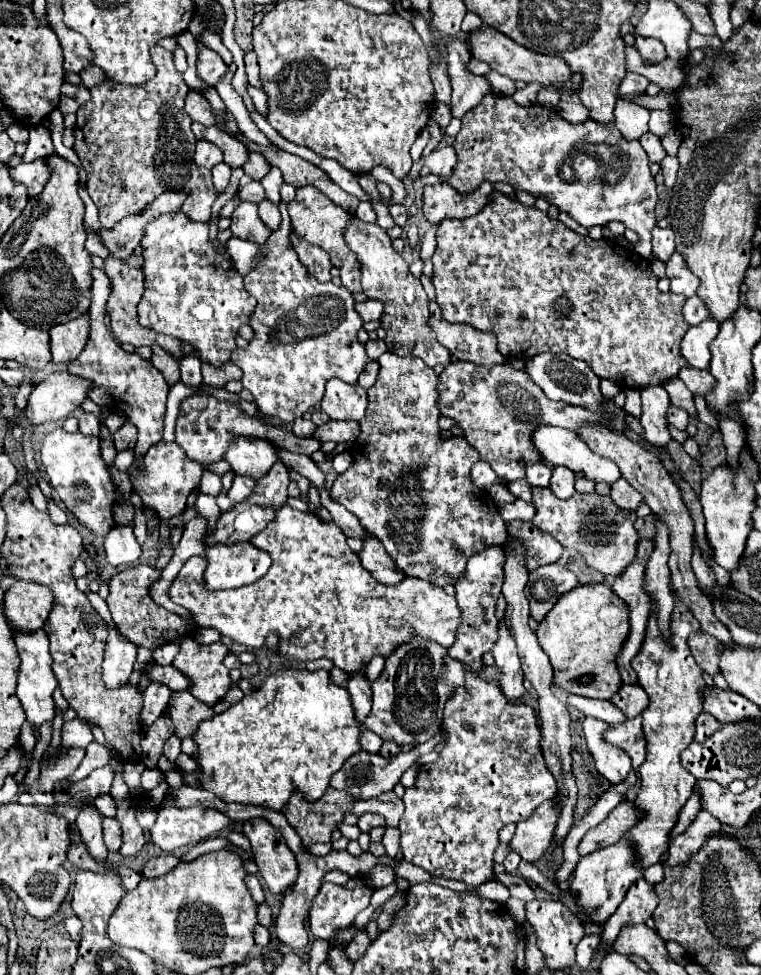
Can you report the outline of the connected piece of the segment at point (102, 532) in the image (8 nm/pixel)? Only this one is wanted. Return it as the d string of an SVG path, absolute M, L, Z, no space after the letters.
M57 428L47 434L41 448L41 462L49 476L51 486L59 494L67 510L87 528L93 536L105 538L113 528L111 506L115 496L115 486L111 484L109 470L101 458L101 446L95 436L83 436L81 432L69 434L63 428Z

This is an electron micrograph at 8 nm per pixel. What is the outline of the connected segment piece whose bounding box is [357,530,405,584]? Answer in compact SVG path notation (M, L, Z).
M367 532L367 538L363 540L363 548L359 550L359 560L363 564L365 570L371 572L371 576L375 580L379 580L381 584L399 584L405 576L395 568L391 556L387 556L383 544L379 544L379 540L375 540L375 536L371 532Z

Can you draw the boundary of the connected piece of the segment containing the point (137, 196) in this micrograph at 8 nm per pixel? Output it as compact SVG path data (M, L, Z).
M153 46L151 58L157 66L155 78L139 86L125 86L105 80L105 84L91 88L91 100L77 110L73 150L83 162L87 172L87 192L99 208L99 220L107 230L111 230L125 216L143 212L143 208L147 208L147 204L151 204L163 192L187 192L189 198L183 202L183 212L197 222L209 222L211 206L217 198L217 190L211 182L211 170L197 166L193 160L197 138L191 132L191 118L187 118L187 112L183 110L183 100L189 86L175 70L171 52L161 46Z

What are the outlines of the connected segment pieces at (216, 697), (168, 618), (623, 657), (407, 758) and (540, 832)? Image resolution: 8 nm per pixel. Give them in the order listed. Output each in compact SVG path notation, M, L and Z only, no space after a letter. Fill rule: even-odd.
M187 636L181 640L181 646L179 646L179 654L175 656L173 660L173 666L179 668L179 672L183 672L187 678L191 678L191 694L201 700L203 704L209 704L213 706L215 702L219 702L227 690L229 690L229 684L231 684L231 678L229 678L229 670L223 666L223 660L225 656L229 654L229 648L217 640L217 642L211 642L211 644L199 644L193 636Z
M139 564L135 568L121 570L117 576L113 576L109 580L107 606L109 606L111 618L115 620L117 628L123 632L123 636L127 636L135 646L157 648L163 642L173 642L175 638L181 638L183 634L187 634L189 624L181 616L167 612L165 608L155 604L147 592L147 588L153 584L153 580L159 580L159 576L161 576L161 570Z
M641 538L641 540L639 540L639 546L637 546L637 556L635 556L635 560L633 560L619 576L615 576L615 580L613 580L613 584L611 584L611 590L627 604L627 608L629 608L629 624L631 624L629 636L627 636L627 640L623 642L623 648L621 648L619 656L617 656L617 668L619 668L619 674L621 674L623 684L635 684L635 682L637 682L635 670L631 668L631 660L633 660L633 656L639 652L639 648L641 648L641 644L643 644L643 636L645 636L645 628L647 628L647 616L649 616L649 610L651 610L651 600L649 600L647 592L643 590L645 564L647 564L647 558L649 558L651 550L653 550L653 542L651 542L649 538Z
M439 732L435 738L427 740L425 744L417 744L411 752L407 752L407 754L401 752L401 754L397 754L397 756L393 756L393 758L381 758L379 754L371 754L371 752L365 752L365 750L355 752L355 756L351 756L351 758L347 760L347 764L343 764L339 772L335 772L335 776L331 778L331 784L329 784L329 786L335 788L335 790L345 790L345 792L349 792L355 800L377 798L377 796L381 796L383 792L393 790L393 786L399 782L401 774L403 774L407 768L411 768L411 766L415 764L415 758L417 758L419 754L431 752L431 750L433 750L439 742L443 742L443 740L445 740L445 736Z
M543 802L527 820L517 824L517 830L509 842L511 850L517 852L525 862L537 862L539 858L547 858L553 850L553 832L557 818L559 818L559 810L555 808L555 802Z

